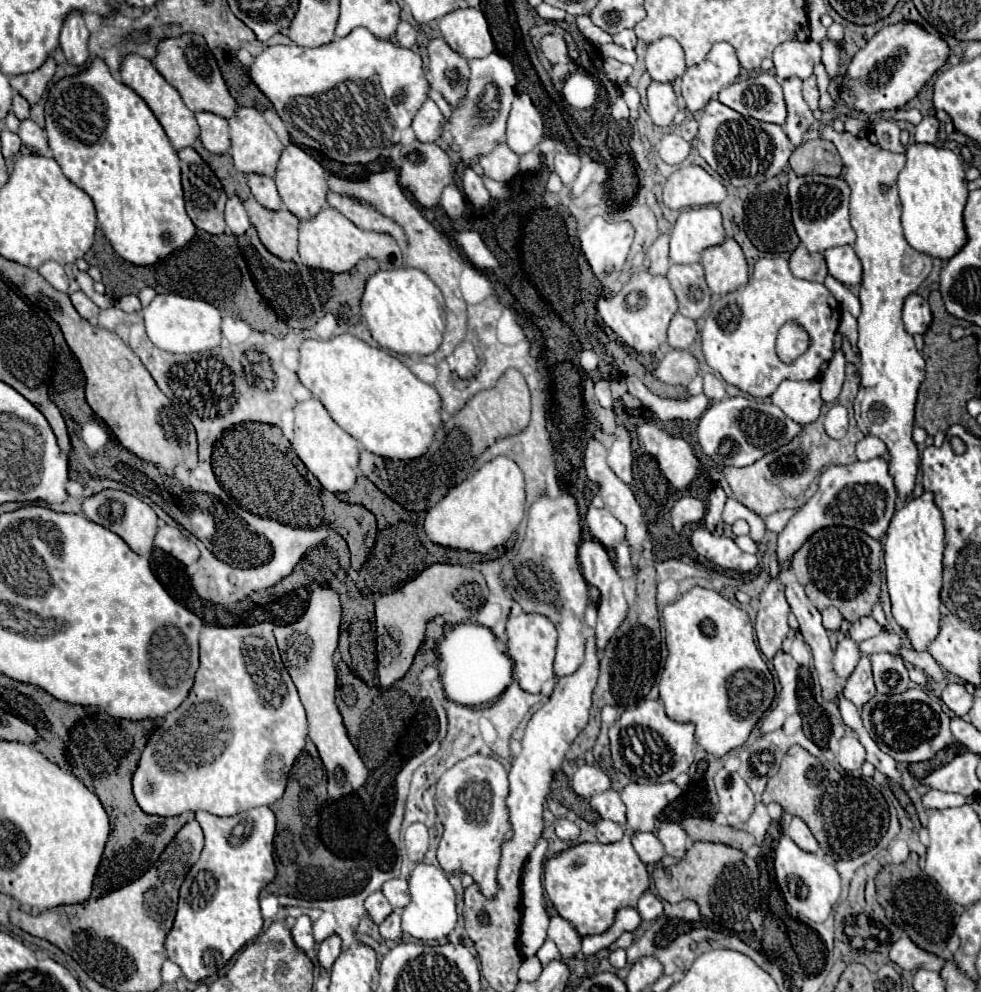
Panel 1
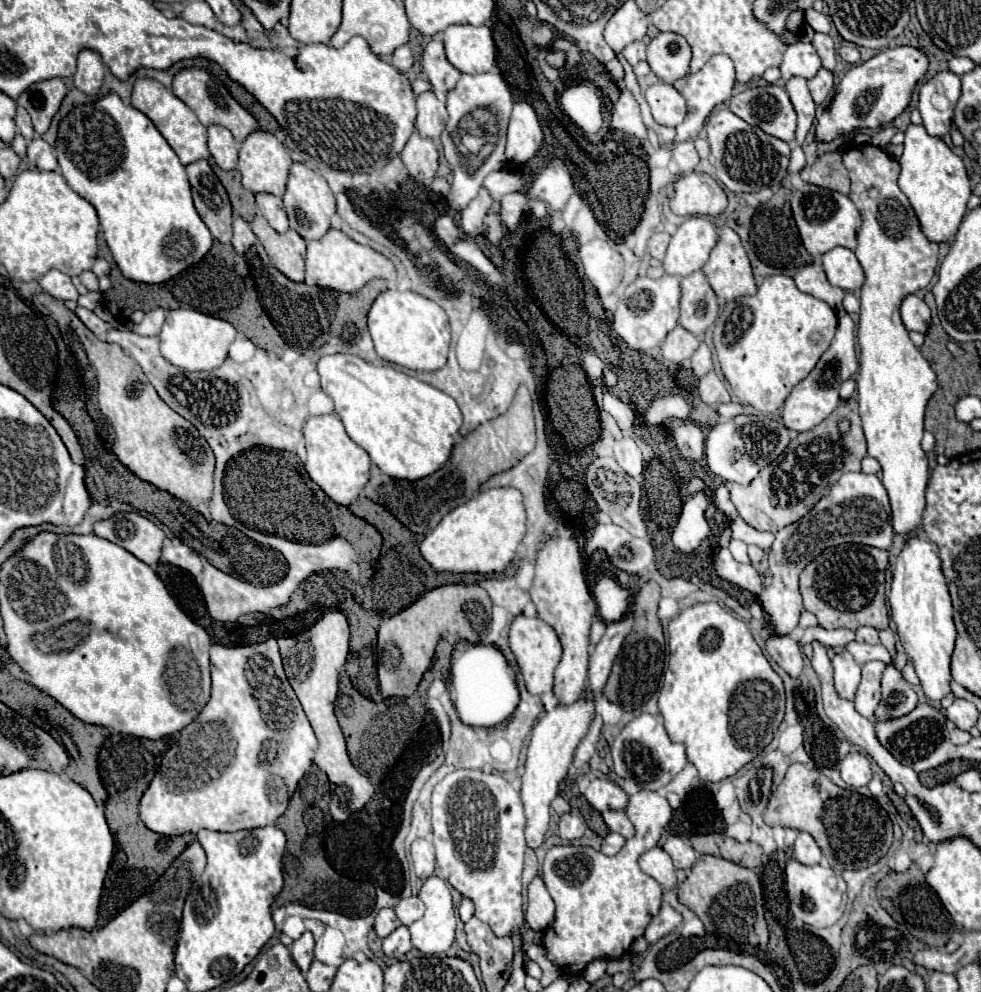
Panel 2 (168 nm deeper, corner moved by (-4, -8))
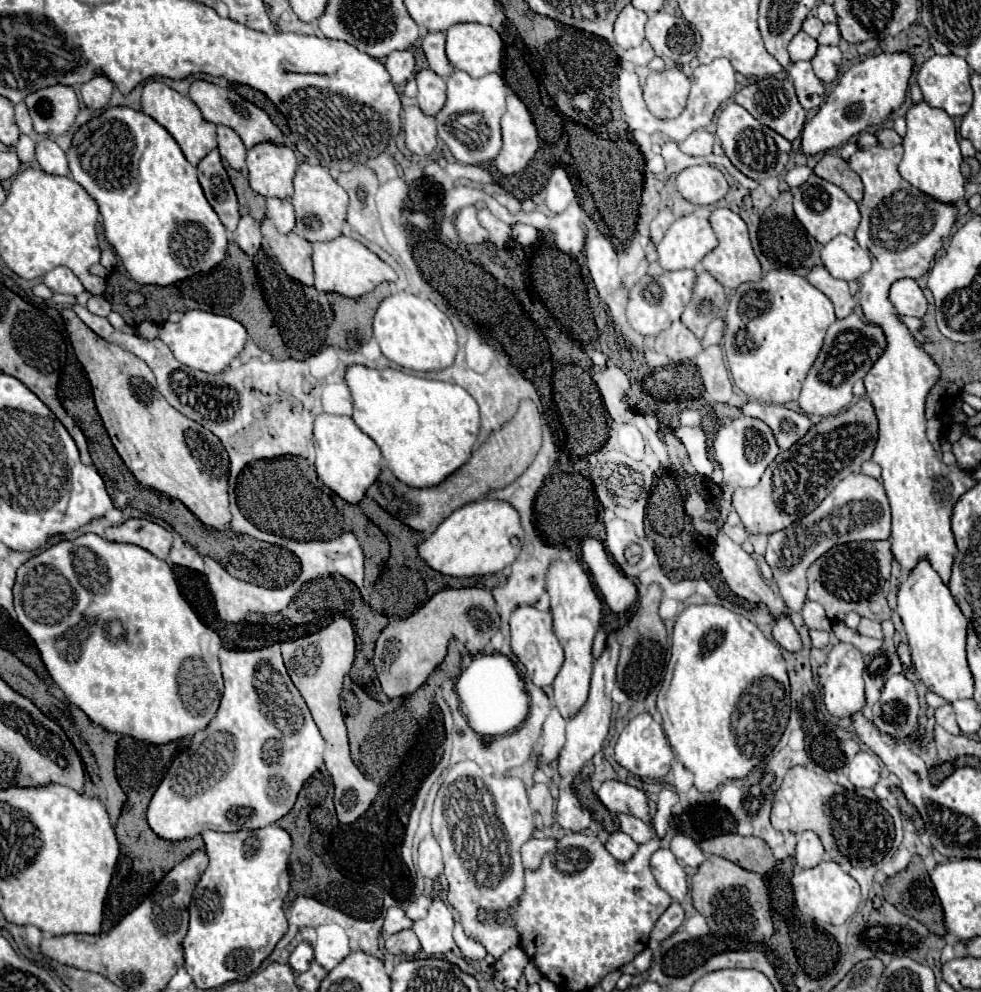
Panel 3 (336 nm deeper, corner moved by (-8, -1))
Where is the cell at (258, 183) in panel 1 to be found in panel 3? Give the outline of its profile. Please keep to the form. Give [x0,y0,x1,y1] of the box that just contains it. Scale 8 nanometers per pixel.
[267,198,295,234]

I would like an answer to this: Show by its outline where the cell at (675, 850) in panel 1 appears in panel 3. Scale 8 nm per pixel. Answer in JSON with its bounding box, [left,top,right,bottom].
[671,834,707,868]

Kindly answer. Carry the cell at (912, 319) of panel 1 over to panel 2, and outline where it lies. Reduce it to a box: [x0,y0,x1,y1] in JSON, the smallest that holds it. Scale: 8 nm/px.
[901,295,931,333]

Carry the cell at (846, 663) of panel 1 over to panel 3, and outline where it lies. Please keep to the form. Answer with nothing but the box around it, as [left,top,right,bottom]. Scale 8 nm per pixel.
[817,642,865,718]

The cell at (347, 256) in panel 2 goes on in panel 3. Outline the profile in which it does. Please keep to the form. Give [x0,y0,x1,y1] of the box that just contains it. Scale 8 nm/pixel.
[313,224,397,298]

